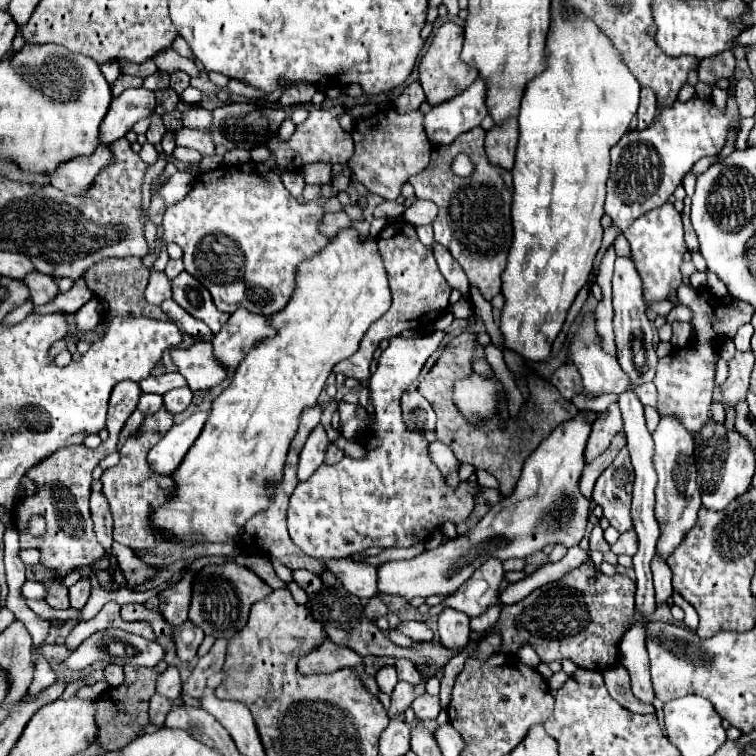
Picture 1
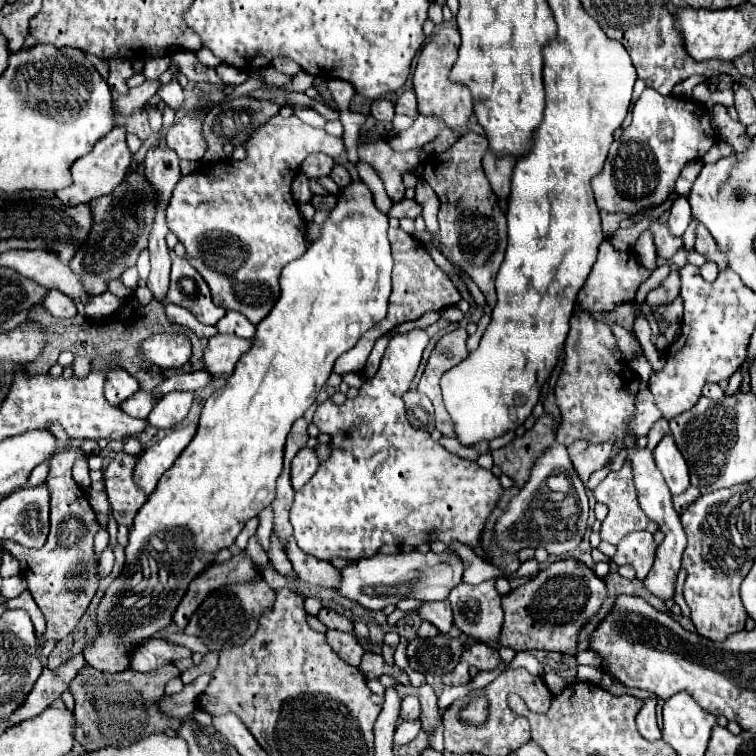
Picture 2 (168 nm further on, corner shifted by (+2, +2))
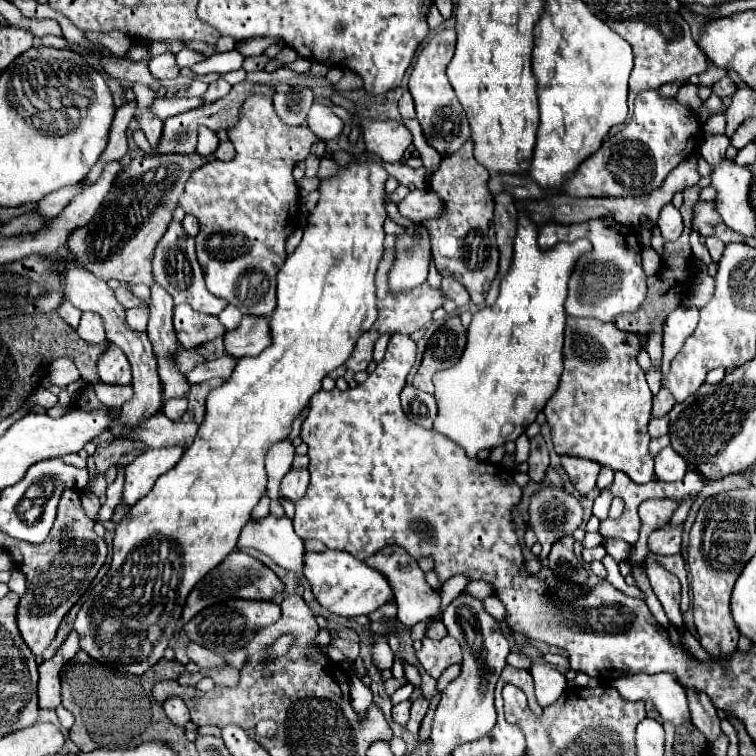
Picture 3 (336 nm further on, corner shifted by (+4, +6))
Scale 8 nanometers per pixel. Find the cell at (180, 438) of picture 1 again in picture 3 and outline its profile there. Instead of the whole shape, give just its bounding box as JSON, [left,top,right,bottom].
[121,447,183,505]

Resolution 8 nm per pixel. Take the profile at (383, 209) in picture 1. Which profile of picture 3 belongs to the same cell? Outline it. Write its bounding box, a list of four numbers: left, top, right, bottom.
[399,189,443,221]

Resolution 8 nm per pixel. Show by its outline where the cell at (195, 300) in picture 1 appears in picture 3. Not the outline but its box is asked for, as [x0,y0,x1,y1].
[151,219,227,315]

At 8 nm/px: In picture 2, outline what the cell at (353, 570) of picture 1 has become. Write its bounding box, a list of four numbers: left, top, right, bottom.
[287,539,341,589]

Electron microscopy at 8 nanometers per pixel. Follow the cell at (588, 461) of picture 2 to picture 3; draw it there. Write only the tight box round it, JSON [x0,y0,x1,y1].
[561,457,601,495]

